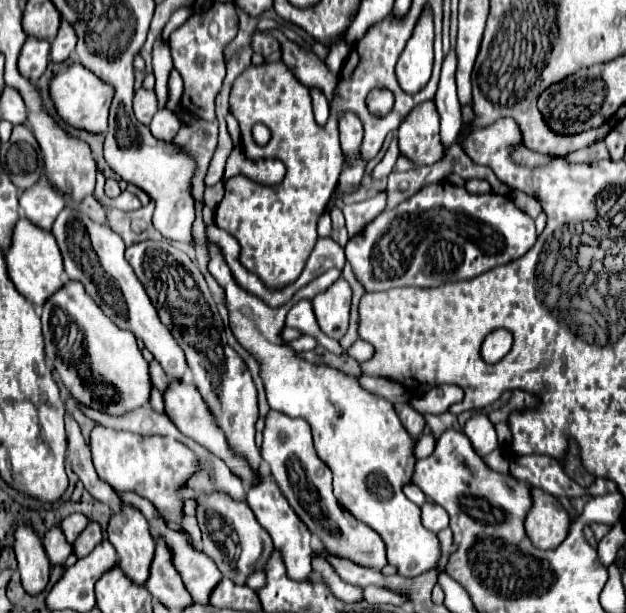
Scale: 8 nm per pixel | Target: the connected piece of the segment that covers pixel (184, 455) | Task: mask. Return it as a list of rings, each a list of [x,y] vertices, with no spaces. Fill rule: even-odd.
[[[94,426],[94,430],[90,432],[90,450],[100,480],[108,482],[118,492],[134,492],[150,500],[166,522],[180,526],[180,520],[184,516],[184,502],[180,498],[180,492],[184,490],[188,478],[204,468],[194,452],[190,452],[174,438],[138,436],[104,426]]]

